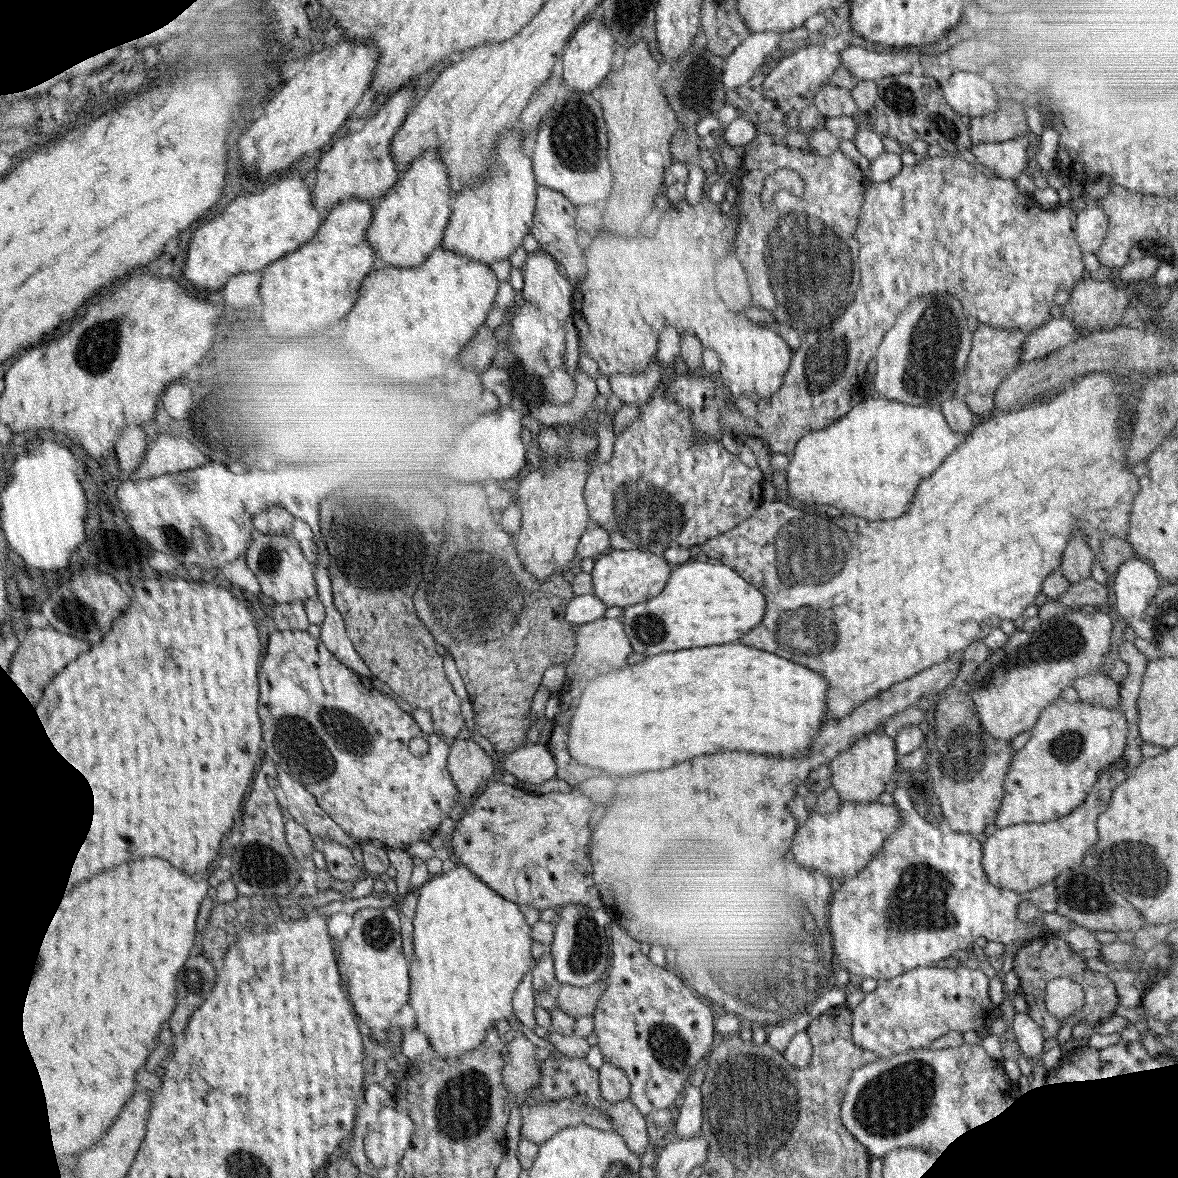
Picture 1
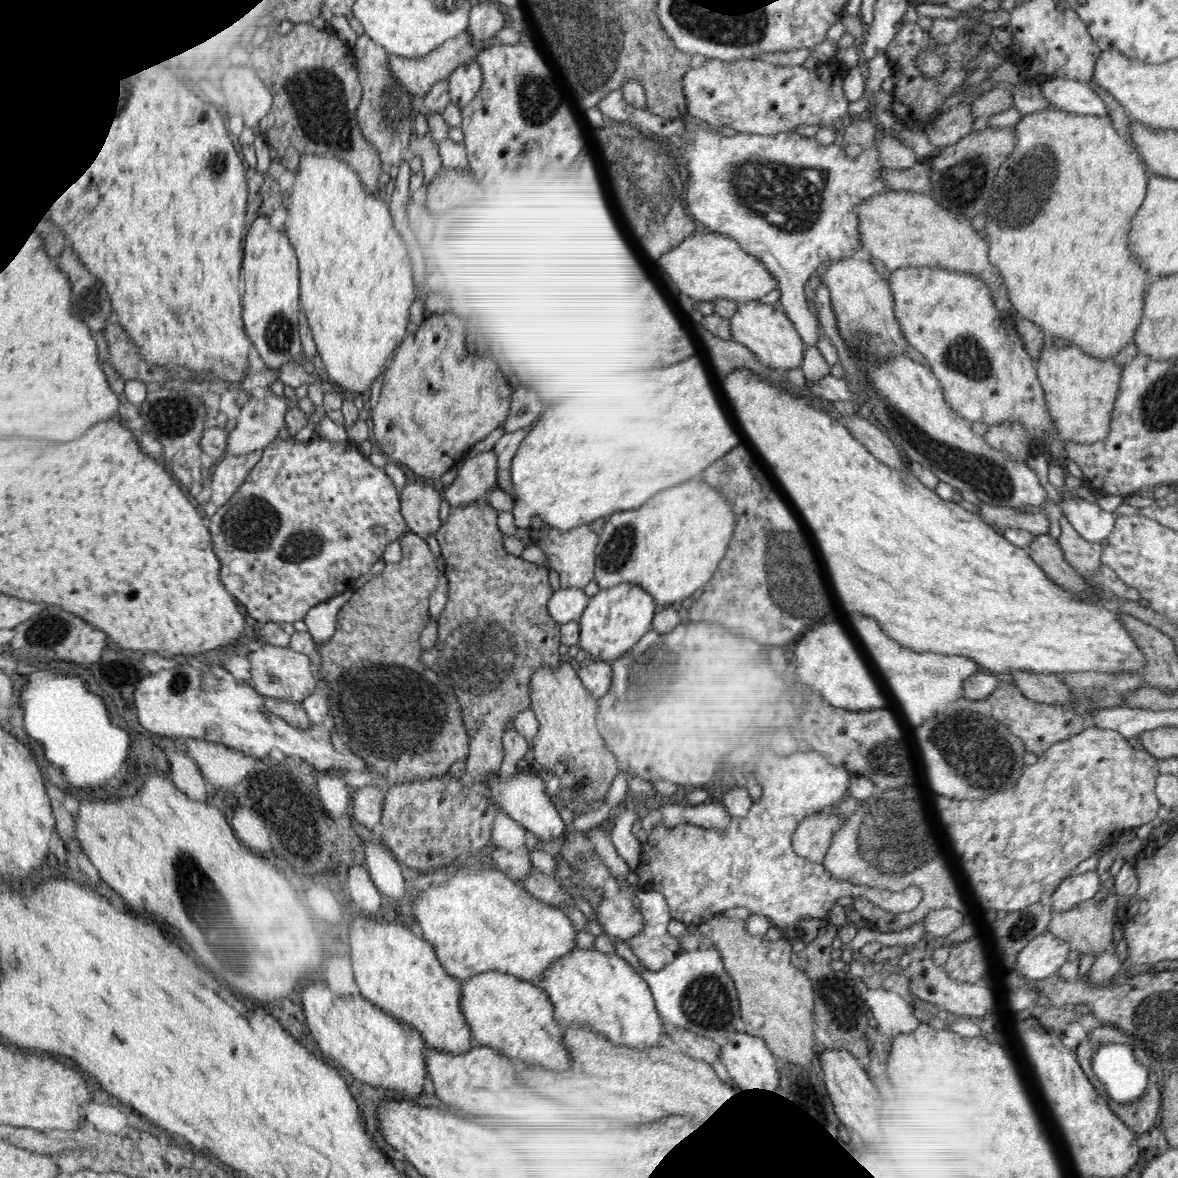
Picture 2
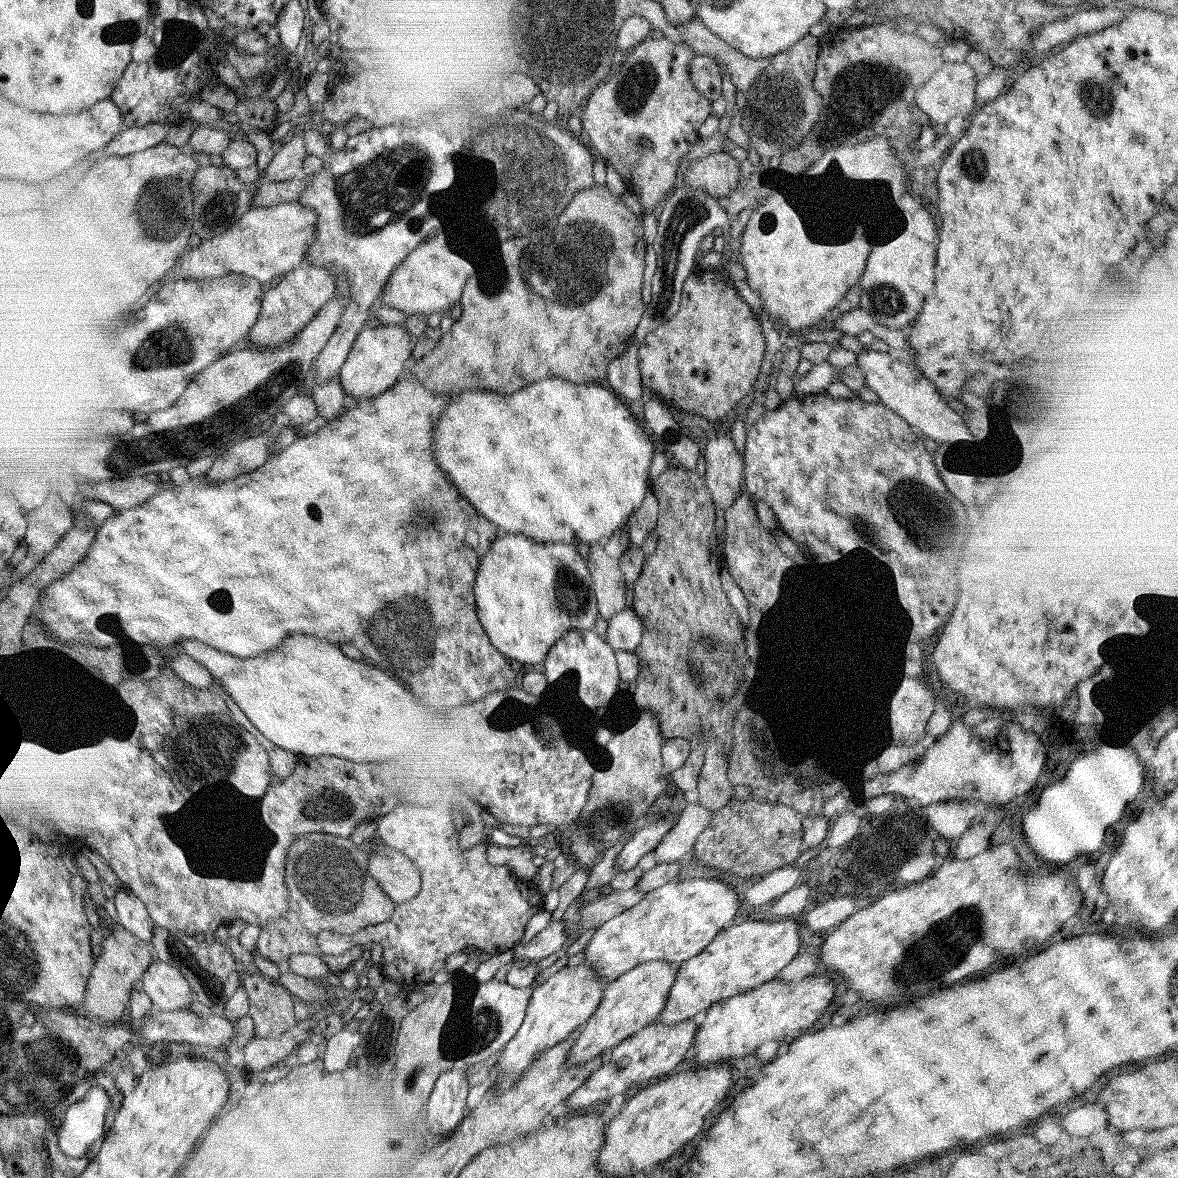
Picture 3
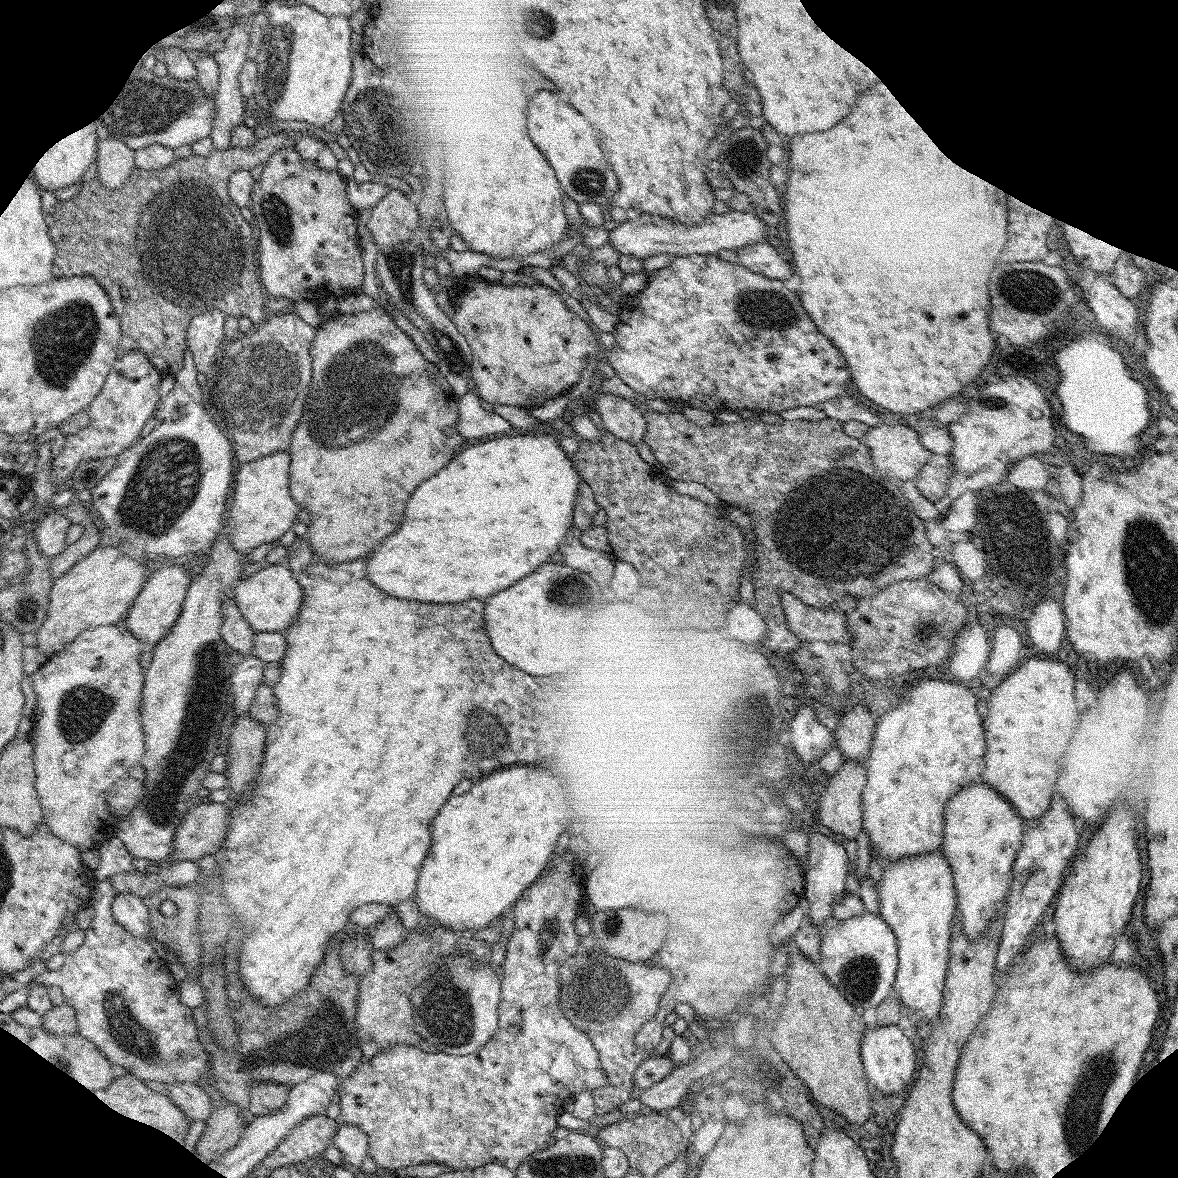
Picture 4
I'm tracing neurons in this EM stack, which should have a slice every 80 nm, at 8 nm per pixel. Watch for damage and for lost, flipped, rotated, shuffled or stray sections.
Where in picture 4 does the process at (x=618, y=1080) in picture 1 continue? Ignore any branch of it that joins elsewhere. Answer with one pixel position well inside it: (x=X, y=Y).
(x=310, y=148)

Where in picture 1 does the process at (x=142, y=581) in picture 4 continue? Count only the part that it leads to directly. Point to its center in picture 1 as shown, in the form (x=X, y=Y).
(x=1021, y=857)

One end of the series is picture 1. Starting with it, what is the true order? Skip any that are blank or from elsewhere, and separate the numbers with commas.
1, 2, 3, 4

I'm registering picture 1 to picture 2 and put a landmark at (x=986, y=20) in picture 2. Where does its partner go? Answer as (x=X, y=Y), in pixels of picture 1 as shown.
(x=1116, y=1019)

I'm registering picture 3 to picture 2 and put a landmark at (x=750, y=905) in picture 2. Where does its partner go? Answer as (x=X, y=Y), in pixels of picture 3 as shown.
(x=450, y=940)

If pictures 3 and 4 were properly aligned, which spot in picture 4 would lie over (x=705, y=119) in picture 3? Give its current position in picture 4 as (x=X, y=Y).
(x=343, y=193)

